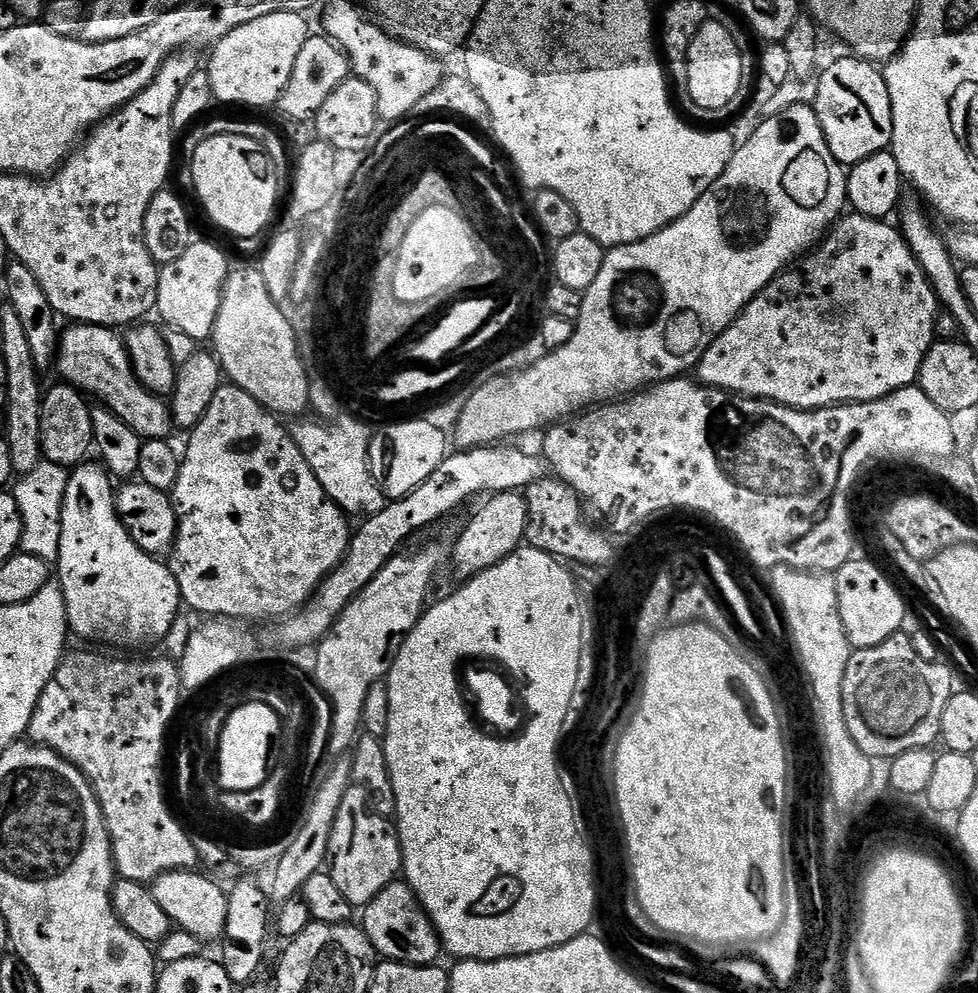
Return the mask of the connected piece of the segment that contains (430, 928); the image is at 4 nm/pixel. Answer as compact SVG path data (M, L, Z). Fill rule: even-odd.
M403 879L393 880L382 894L378 894L362 909L362 927L373 948L384 960L397 960L399 964L435 965L442 956L442 945L428 911L420 905L412 887Z

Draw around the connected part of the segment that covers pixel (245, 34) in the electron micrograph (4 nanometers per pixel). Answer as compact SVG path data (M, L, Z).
M266 14L266 18L258 18L254 22L246 22L246 26L238 26L230 30L211 49L212 57L208 60L206 71L210 78L213 97L224 104L241 104L244 108L268 108L279 105L280 96L286 90L286 82L290 82L290 74L294 74L294 62L302 46L306 46L310 29L301 14Z

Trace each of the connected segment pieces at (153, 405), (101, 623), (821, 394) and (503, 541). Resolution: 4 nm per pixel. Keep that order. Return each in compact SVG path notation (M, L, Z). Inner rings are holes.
M73 323L65 332L63 329L59 333L54 368L60 371L59 379L63 383L79 388L89 397L97 396L103 407L132 427L144 440L162 440L174 432L169 405L140 384L119 331L103 328L101 324Z
M85 462L77 464L71 469L68 477L68 485L66 486L66 498L62 502L62 538L60 539L60 559L58 567L60 567L60 577L58 583L60 589L64 592L64 601L66 602L66 610L68 611L68 626L73 633L76 632L84 640L101 640L104 644L121 644L124 648L140 648L143 644L156 644L163 636L168 636L172 632L172 627L176 624L176 611L182 608L180 598L180 587L178 582L172 577L172 569L167 563L159 564L157 557L153 553L140 548L132 540L124 540L125 521L120 519L118 511L118 496L112 492L113 477L110 475L103 463Z
M841 215L827 235L823 237L819 247L809 251L799 261L799 264L801 263L800 268L789 266L780 275L775 276L744 307L744 311L732 321L731 326L703 352L698 365L699 383L707 384L710 388L721 388L724 392L735 392L737 396L752 396L755 400L773 400L776 404L785 404L788 408L805 410L830 408L833 404L865 404L871 400L888 396L891 392L913 387L917 383L924 355L934 343L938 301L922 266L918 266L918 262L914 258L910 246L905 242L903 234L900 233L899 227L892 225L891 228L890 225L891 223L865 216Z
M502 492L493 495L472 516L472 521L460 532L460 537L450 548L450 568L460 575L461 581L471 580L473 576L490 570L502 562L511 552L525 543L524 531L528 511L520 492Z

